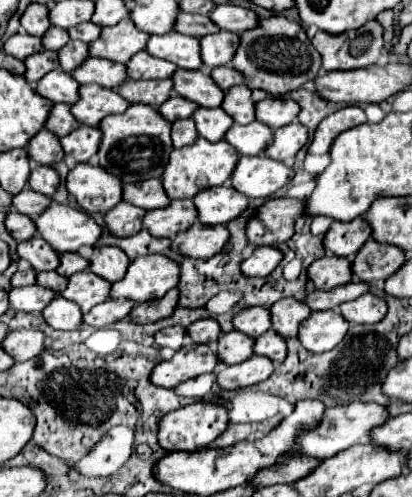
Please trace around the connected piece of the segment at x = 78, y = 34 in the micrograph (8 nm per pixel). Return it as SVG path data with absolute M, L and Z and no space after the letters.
M87 21L87 23L81 23L81 25L71 27L67 33L69 33L71 39L81 39L81 41L89 43L89 41L95 41L101 35L101 27L99 25L93 25L91 21Z

